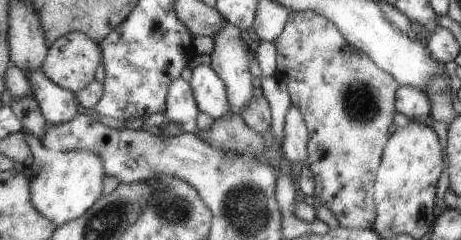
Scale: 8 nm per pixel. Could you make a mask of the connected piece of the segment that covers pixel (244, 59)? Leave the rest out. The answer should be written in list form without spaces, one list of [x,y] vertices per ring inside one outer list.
[[[226,21],[215,34],[210,57],[211,65],[227,83],[231,112],[241,114],[254,99],[250,64],[256,59],[242,38],[242,29]]]

